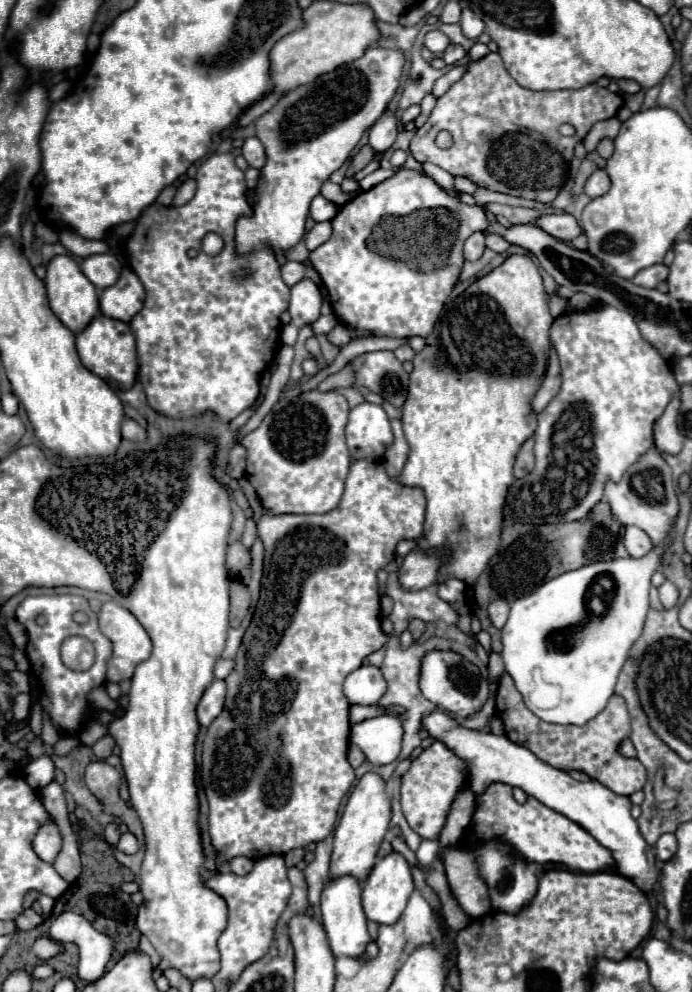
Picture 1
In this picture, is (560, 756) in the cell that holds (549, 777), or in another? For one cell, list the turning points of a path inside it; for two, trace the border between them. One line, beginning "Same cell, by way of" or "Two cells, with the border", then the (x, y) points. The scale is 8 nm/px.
Two cells, with the border (505, 735), (514, 744), (528, 748), (542, 762), (546, 762), (546, 764), (558, 770), (569, 772)

